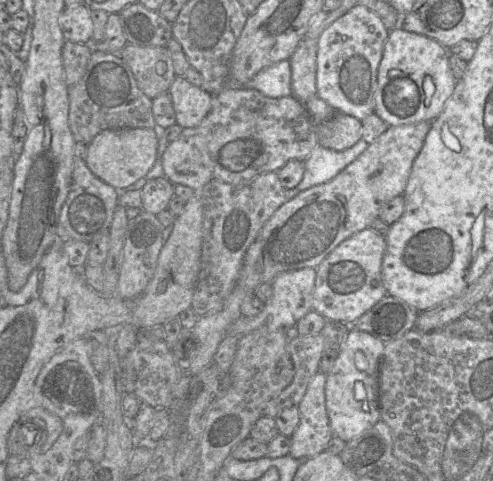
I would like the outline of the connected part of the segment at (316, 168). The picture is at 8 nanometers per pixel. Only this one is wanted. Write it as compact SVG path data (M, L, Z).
M362 138L355 145L343 151L318 145L304 161L305 171L301 182L292 189L286 189L286 201L308 188L332 180L367 147L368 143Z

